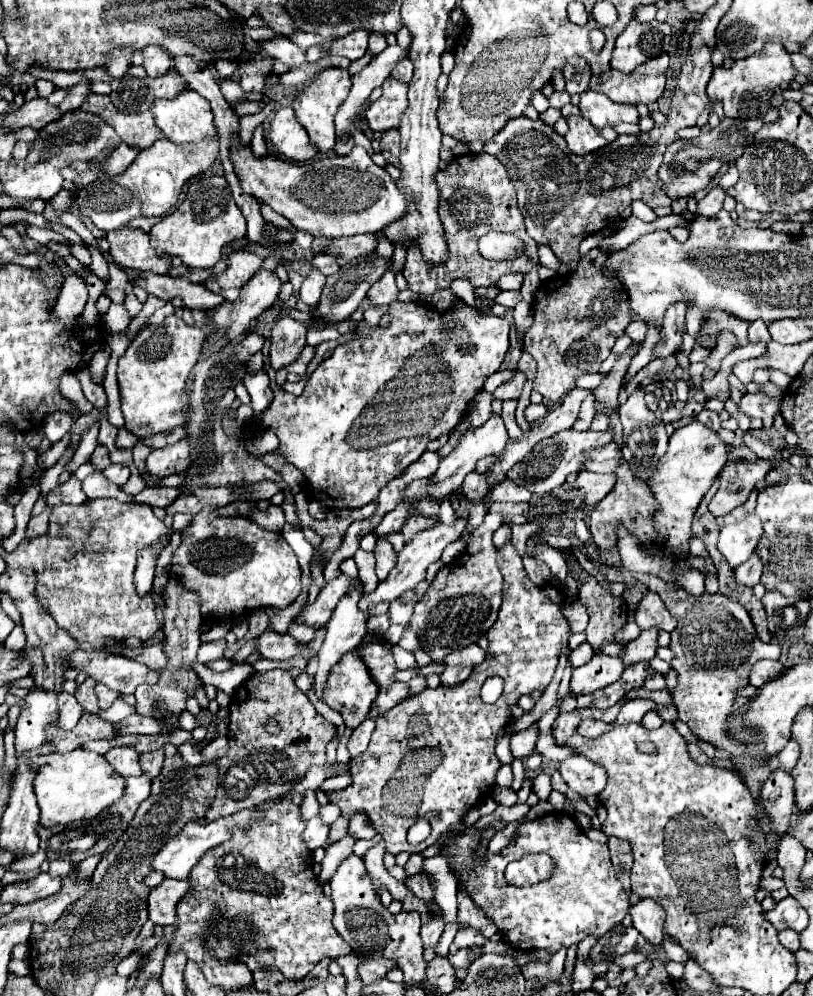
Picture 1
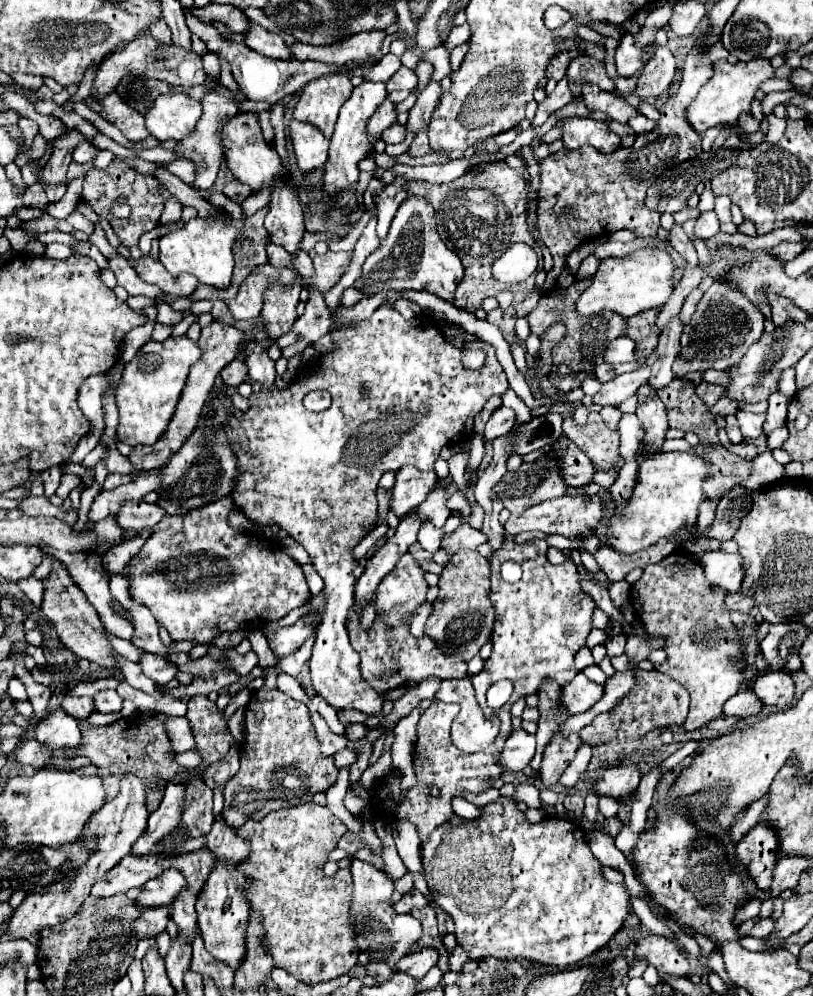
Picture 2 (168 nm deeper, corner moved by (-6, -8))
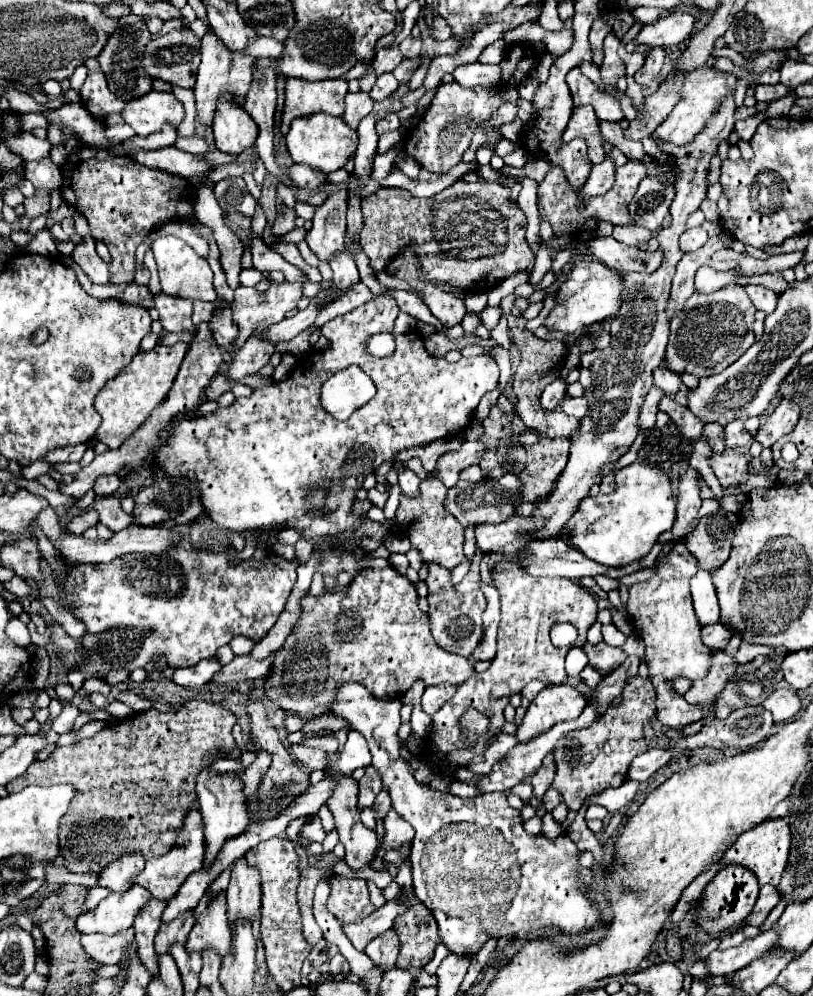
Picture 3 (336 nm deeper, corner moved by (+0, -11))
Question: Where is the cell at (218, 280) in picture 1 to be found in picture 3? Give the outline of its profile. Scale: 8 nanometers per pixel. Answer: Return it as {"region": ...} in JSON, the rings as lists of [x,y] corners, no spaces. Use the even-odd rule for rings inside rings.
{"region":[[[271,281],[271,287],[267,293],[257,293],[253,287],[239,287],[235,289],[235,299],[231,303],[231,311],[233,311],[233,319],[235,323],[239,325],[239,333],[237,333],[237,339],[235,339],[235,349],[241,349],[243,343],[257,331],[257,329],[267,329],[269,325],[273,323],[279,323],[281,319],[285,319],[285,313],[295,309],[299,299],[303,297],[301,295],[301,281],[299,283],[277,283],[277,281]]]}

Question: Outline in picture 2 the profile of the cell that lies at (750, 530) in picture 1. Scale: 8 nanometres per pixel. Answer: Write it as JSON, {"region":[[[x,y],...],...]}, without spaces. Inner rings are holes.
{"region":[[[709,550],[703,554],[701,564],[711,586],[721,586],[729,594],[741,588],[745,576],[741,554],[729,554],[725,550]]]}

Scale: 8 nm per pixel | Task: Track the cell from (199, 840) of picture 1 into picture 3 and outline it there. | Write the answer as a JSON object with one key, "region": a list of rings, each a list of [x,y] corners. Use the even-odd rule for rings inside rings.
{"region":[[[139,885],[127,893],[111,893],[93,911],[81,913],[75,927],[81,933],[115,935],[133,925],[135,915],[143,909],[147,899],[151,899],[151,893]]]}

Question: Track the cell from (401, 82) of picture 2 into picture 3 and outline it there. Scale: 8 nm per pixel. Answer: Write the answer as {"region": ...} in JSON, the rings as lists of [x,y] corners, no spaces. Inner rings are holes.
{"region":[[[383,73],[383,75],[377,79],[375,87],[369,91],[369,97],[371,97],[373,101],[381,101],[383,97],[395,93],[397,87],[399,87],[399,83],[397,83],[397,79],[393,77],[393,73]]]}

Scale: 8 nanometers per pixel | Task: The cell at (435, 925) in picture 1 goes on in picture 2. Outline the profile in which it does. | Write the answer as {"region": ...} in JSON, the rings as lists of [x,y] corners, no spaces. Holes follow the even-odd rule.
{"region":[[[425,946],[425,948],[419,948],[417,952],[405,956],[397,966],[401,972],[407,972],[409,976],[423,978],[429,972],[429,968],[437,964],[437,960],[439,960],[439,950]]]}

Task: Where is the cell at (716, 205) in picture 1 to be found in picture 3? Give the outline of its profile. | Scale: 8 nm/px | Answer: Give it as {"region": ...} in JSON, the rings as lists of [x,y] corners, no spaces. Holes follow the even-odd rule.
{"region":[[[695,227],[695,229],[687,229],[681,235],[681,251],[683,253],[691,253],[697,251],[699,247],[703,247],[707,241],[707,231],[703,227]]]}

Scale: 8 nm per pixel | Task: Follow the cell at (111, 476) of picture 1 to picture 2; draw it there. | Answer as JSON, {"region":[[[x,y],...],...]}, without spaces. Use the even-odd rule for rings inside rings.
{"region":[[[109,474],[109,476],[105,478],[103,488],[105,488],[105,490],[113,490],[113,488],[117,488],[117,486],[121,486],[121,484],[127,484],[127,482],[131,482],[131,478],[129,478],[127,474]]]}

